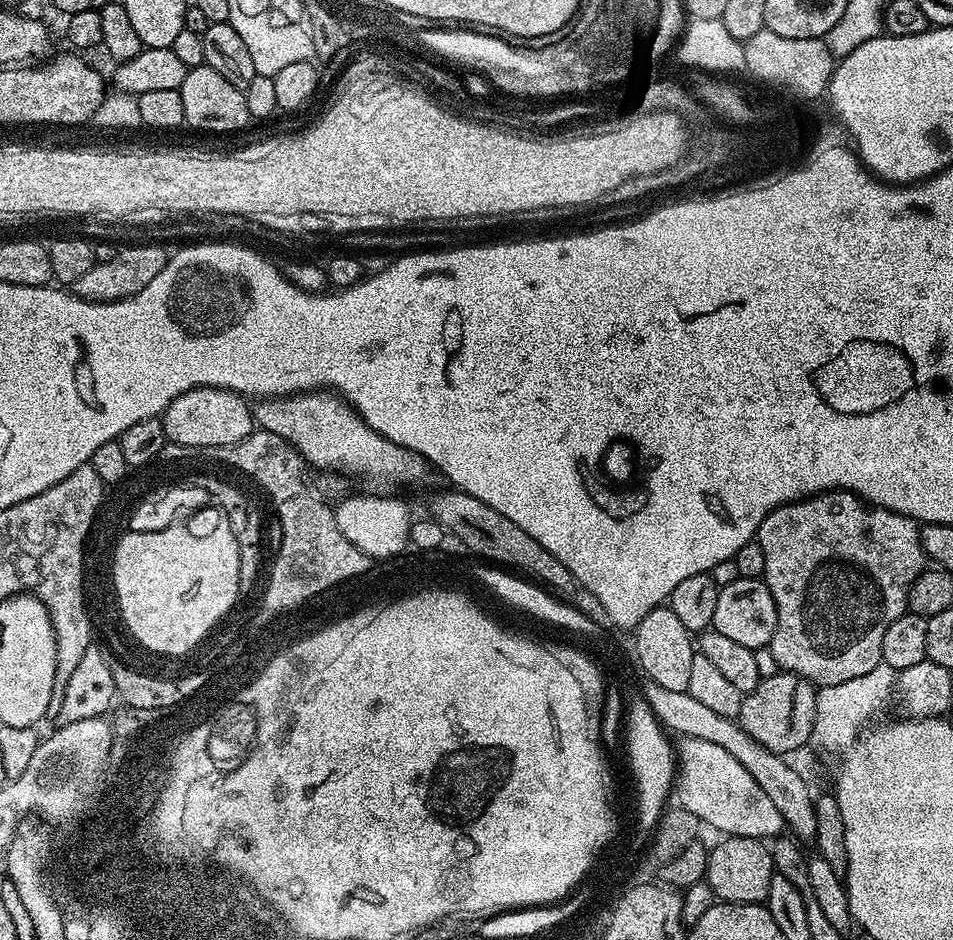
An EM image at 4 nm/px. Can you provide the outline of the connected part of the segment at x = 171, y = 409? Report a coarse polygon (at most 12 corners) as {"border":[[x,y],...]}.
{"border":[[186,390],[162,414],[182,447],[214,449],[254,431],[249,401]]}

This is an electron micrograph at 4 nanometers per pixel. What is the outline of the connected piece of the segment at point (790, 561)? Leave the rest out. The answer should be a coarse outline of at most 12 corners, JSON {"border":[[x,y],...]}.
{"border":[[855,492],[762,518],[779,671],[870,674],[926,570]]}

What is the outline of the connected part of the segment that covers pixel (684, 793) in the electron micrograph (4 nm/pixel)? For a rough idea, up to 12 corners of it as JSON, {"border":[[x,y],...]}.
{"border":[[681,737],[677,805],[721,835],[772,839],[784,818],[722,746]]}

